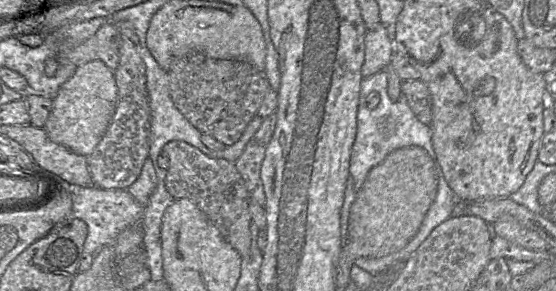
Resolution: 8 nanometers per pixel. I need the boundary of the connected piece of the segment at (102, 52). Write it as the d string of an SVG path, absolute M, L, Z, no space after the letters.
M108 21L92 37L72 49L58 53L56 57L68 60L77 67L100 60L115 71L120 60L121 45L122 38L118 27Z

